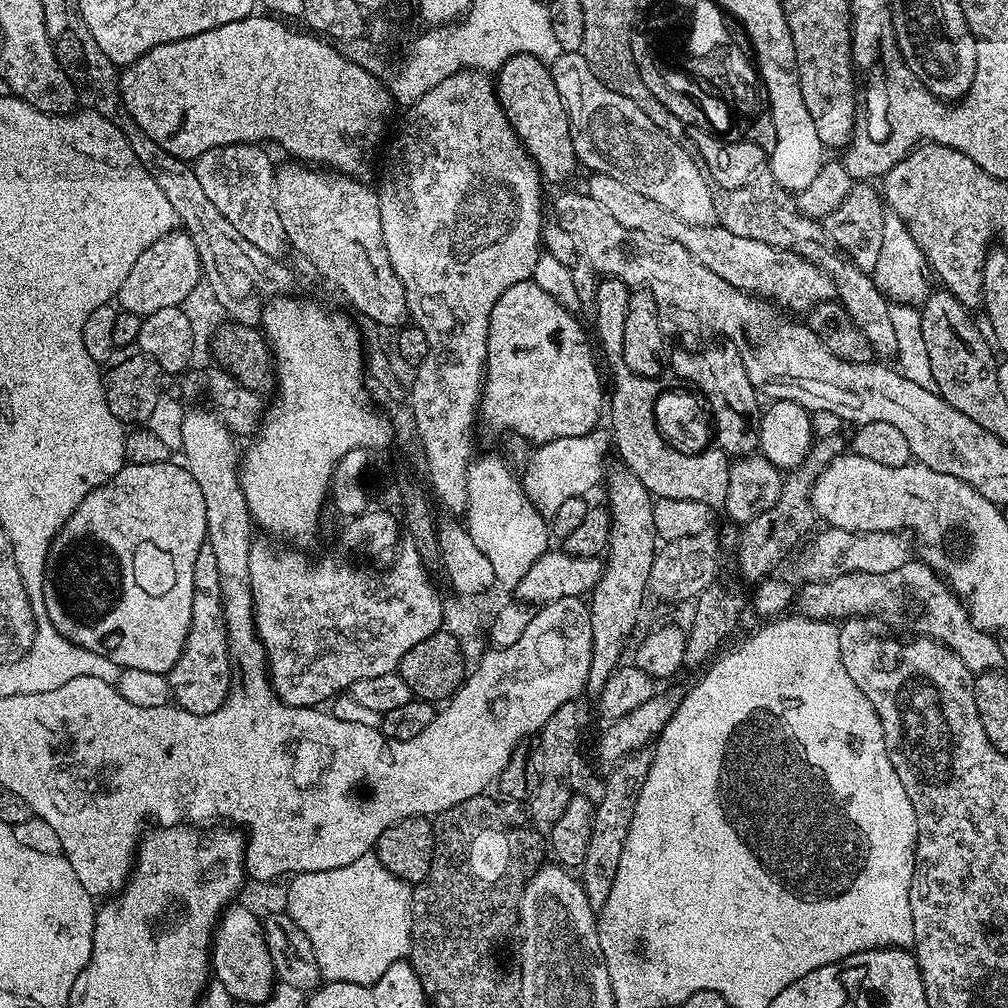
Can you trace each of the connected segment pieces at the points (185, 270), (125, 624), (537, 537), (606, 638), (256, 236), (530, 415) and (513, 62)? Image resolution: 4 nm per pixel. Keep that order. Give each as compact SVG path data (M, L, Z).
M183 230L168 232L154 246L142 250L138 262L126 274L126 282L116 292L115 303L123 311L133 312L140 317L154 314L154 310L166 310L166 306L181 307L184 299L201 283L202 273L198 251L194 242Z
M175 462L155 464L154 466L138 466L125 463L102 486L98 486L70 514L60 532L52 539L48 550L48 564L44 568L44 615L49 622L70 642L82 646L86 650L94 650L94 654L102 654L110 658L120 669L151 670L153 674L167 674L174 662L178 662L178 654L182 654L182 646L186 642L186 634L190 630L190 610L192 609L194 590L194 561L198 559L198 550L205 547L208 539L206 530L206 498L202 498L202 490L198 482L190 475L187 467Z
M498 454L475 457L467 472L468 507L464 525L478 550L485 554L494 569L497 583L514 590L526 573L549 551L550 526L537 507L530 502L521 479L512 474Z
M621 470L607 477L608 501L606 507L612 515L612 529L608 535L606 563L600 581L590 593L592 613L593 655L587 691L603 692L608 679L621 667L624 643L640 620L644 608L644 592L649 591L650 566L658 551L658 537L654 526L654 497L637 476Z
M231 144L206 150L194 161L198 183L214 206L251 244L272 258L281 259L288 243L276 211L276 168L259 144Z
M523 280L522 282L518 282L514 286L510 286L510 290L506 290L506 294L502 294L502 298L498 298L498 302L494 306L494 310L490 314L490 326L488 327L488 366L486 369L486 375L484 378L484 390L480 393L480 410L479 415L482 417L483 423L484 420L489 424L492 428L520 428L520 436L524 440L533 440L533 445L539 446L542 444L549 444L551 440L557 440L558 438L570 438L571 436L587 436L590 432L597 431L598 425L596 424L600 420L600 415L605 415L606 412L606 384L600 381L600 372L596 369L596 356L597 353L594 351L592 353L592 348L588 345L588 336L584 333L584 328L579 324L577 313L571 312L570 310L566 310L560 305L559 302L549 292L546 290L542 290L542 286L538 286L537 284L533 284L531 280Z
M533 55L511 56L497 71L494 87L508 121L540 169L541 177L547 183L550 181L560 184L568 181L580 163L569 130L568 112L554 85L549 65Z

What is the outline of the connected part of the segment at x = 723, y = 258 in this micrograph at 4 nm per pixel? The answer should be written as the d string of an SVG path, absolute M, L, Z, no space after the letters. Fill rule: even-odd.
M593 172L587 178L586 195L594 198L594 202L598 202L602 210L606 210L606 214L611 214L617 222L622 222L622 226L638 230L653 240L668 240L672 244L682 245L685 253L689 257L693 256L699 267L714 270L714 274L730 282L732 288L757 294L762 298L773 296L786 307L801 314L807 314L819 304L837 299L836 282L804 256L783 252L781 248L758 242L754 238L730 234L730 230L722 226L694 226L682 222L682 218L670 214L666 206L658 206L658 202L646 198L646 194L638 194L638 190L626 186L626 182L618 182L618 178L610 178L610 174Z

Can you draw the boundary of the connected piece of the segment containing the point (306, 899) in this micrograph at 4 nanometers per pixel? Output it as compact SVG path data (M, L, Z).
M374 854L358 858L358 862L350 862L350 866L342 866L335 870L308 871L297 873L288 883L287 913L294 919L296 925L310 938L314 948L316 965L320 968L321 977L325 981L341 980L342 982L354 982L355 984L374 984L383 978L390 966L394 966L399 960L405 959L412 950L412 890L413 885L407 880L400 879L391 868L388 868Z

